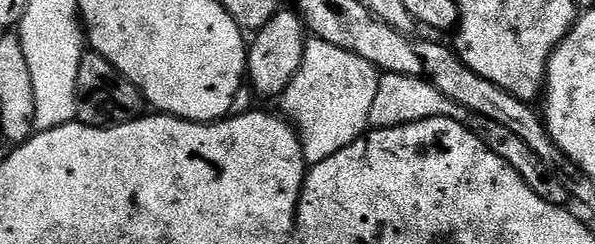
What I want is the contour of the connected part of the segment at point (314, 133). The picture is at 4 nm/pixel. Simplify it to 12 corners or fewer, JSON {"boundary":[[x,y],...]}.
{"boundary":[[310,37],[279,99],[309,166],[370,129],[379,71]]}

